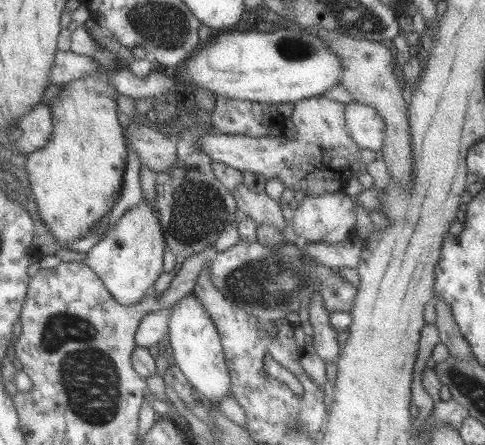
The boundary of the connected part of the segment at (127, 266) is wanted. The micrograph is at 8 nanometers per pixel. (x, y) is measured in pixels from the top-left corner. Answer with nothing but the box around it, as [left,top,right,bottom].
[83,196,165,306]

